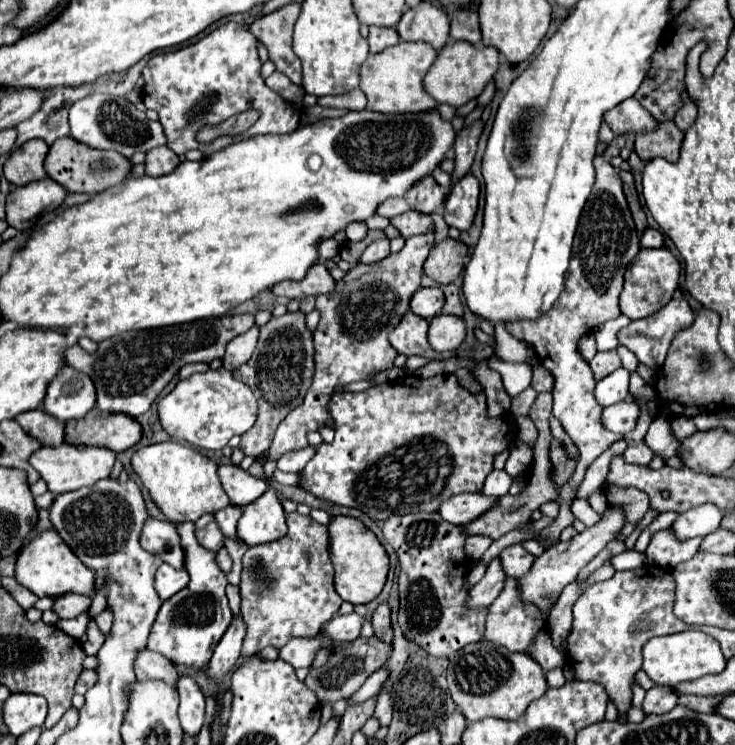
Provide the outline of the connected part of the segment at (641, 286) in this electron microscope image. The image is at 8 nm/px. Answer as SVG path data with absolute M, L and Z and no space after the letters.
M665 247L641 249L625 273L625 287L619 297L621 313L627 315L629 319L643 319L657 313L661 307L665 307L667 301L671 301L671 295L679 283L679 271L681 267L679 267L677 257Z

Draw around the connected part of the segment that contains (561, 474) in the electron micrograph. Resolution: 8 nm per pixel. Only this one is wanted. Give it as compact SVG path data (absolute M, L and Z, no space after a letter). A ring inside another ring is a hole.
M557 439L551 441L551 461L555 463L555 465L553 465L553 467L555 467L553 479L557 479L559 485L565 485L565 483L569 481L569 477L573 475L577 461L569 457L569 453L567 453L565 447L563 447L563 443L557 441Z

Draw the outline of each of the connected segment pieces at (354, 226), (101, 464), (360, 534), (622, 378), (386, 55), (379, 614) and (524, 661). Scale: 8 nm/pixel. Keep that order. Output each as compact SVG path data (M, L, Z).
M349 223L345 227L345 233L347 233L349 241L361 241L367 233L367 227L365 227L365 223Z
M63 443L59 447L41 447L31 455L29 461L45 479L49 491L61 495L67 491L77 491L87 485L95 485L99 479L109 477L115 463L115 453L103 447L77 447Z
M343 515L331 519L329 551L335 567L335 589L343 601L349 601L353 605L369 603L381 593L389 573L389 557L383 545L379 543L379 539L375 537L375 533L367 529L359 519L343 517Z
M623 367L613 371L611 375L603 377L595 387L595 399L603 407L619 403L619 401L627 399L627 395L629 395L629 371Z
M399 41L381 53L369 55L361 67L359 89L367 95L367 111L377 113L419 113L437 109L437 101L423 89L423 77L435 63L437 51L429 43Z
M387 601L381 603L381 605L375 609L375 613L373 613L373 617L371 617L371 623L373 623L375 635L377 635L381 641L391 643L391 639L393 639L393 629L391 629L391 607L389 607Z
M477 641L461 647L447 667L449 691L467 721L481 721L487 717L519 719L531 701L547 691L545 673L527 653L511 653L491 641Z

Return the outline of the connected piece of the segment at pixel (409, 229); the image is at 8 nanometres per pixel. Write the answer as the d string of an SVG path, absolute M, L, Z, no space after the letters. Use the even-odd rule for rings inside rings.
M407 211L395 219L389 221L395 229L399 229L401 237L413 237L413 235L419 235L419 233L425 233L431 229L433 225L433 219L431 215L423 215L421 211Z

